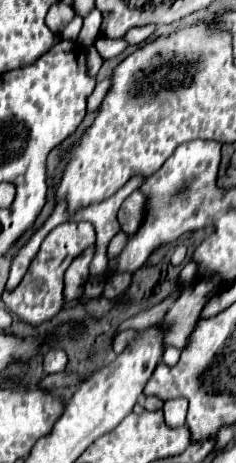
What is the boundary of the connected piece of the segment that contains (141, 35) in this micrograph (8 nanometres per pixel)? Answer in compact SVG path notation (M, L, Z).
M153 24L143 26L143 28L133 28L133 30L129 30L129 32L127 32L125 40L127 40L129 44L137 46L137 44L143 44L143 42L153 34L153 32L155 32L155 26L153 26Z

